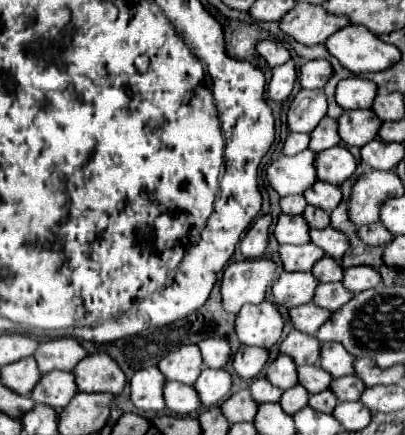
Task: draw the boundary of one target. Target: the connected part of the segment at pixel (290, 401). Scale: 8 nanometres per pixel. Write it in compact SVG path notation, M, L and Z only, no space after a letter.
M296 384L294 388L286 390L286 392L282 394L282 398L280 398L282 408L288 410L290 416L296 414L298 410L302 410L302 408L308 404L308 400L310 400L310 394L306 392L306 388L304 388L302 384Z

